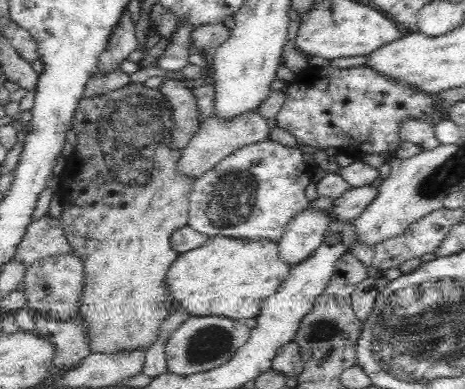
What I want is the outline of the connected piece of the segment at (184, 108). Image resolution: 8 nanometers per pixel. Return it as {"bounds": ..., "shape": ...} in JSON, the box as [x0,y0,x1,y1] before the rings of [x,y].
{"bounds":[159,78,202,148],"shape":[[[166,78],[164,84],[159,88],[165,94],[175,123],[171,146],[184,148],[199,132],[202,123],[201,110],[199,110],[195,92],[190,85],[175,78]]]}

